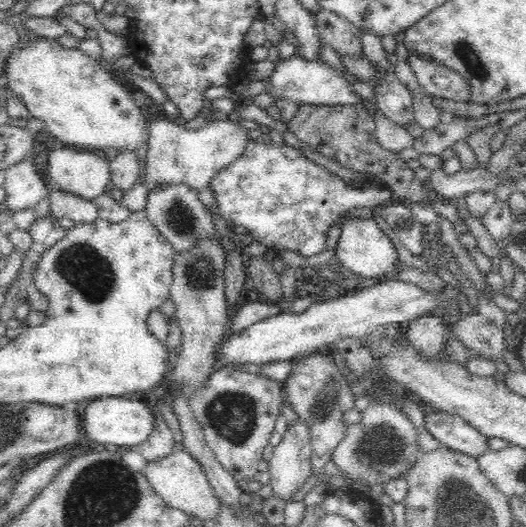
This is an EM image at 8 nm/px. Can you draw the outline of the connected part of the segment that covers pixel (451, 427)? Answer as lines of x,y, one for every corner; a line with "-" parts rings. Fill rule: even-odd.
426,412
425,428
441,443
451,450
465,453
470,457
480,457
489,450
488,440
475,427
459,415
442,412

